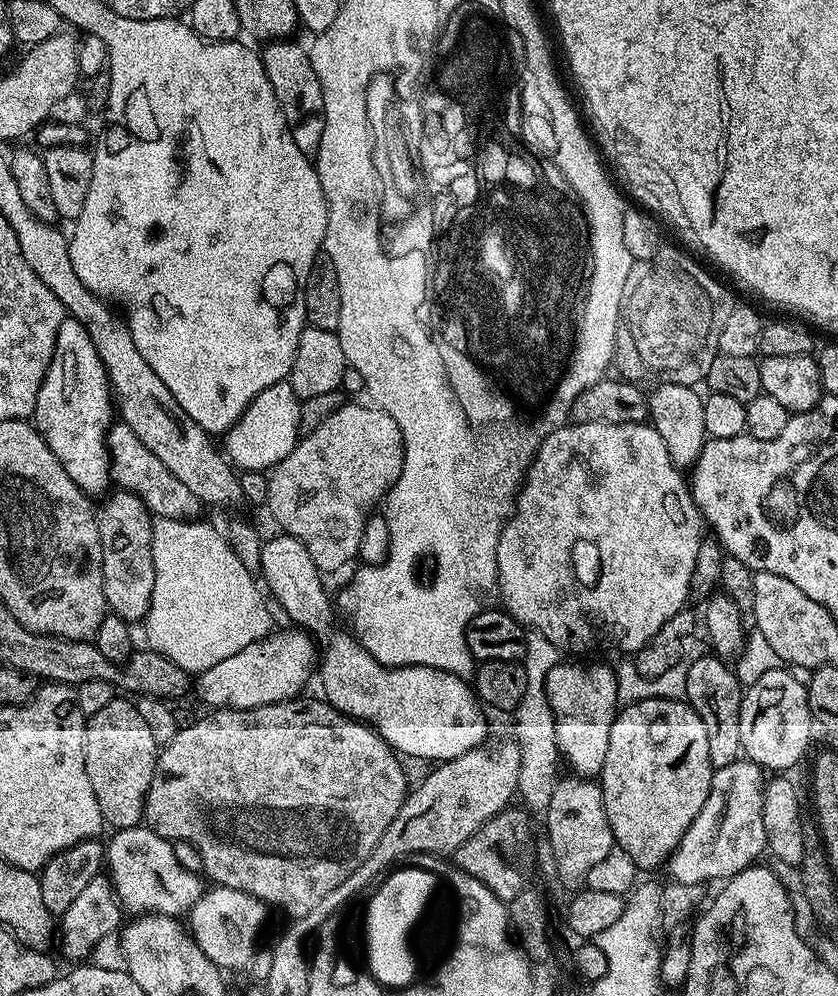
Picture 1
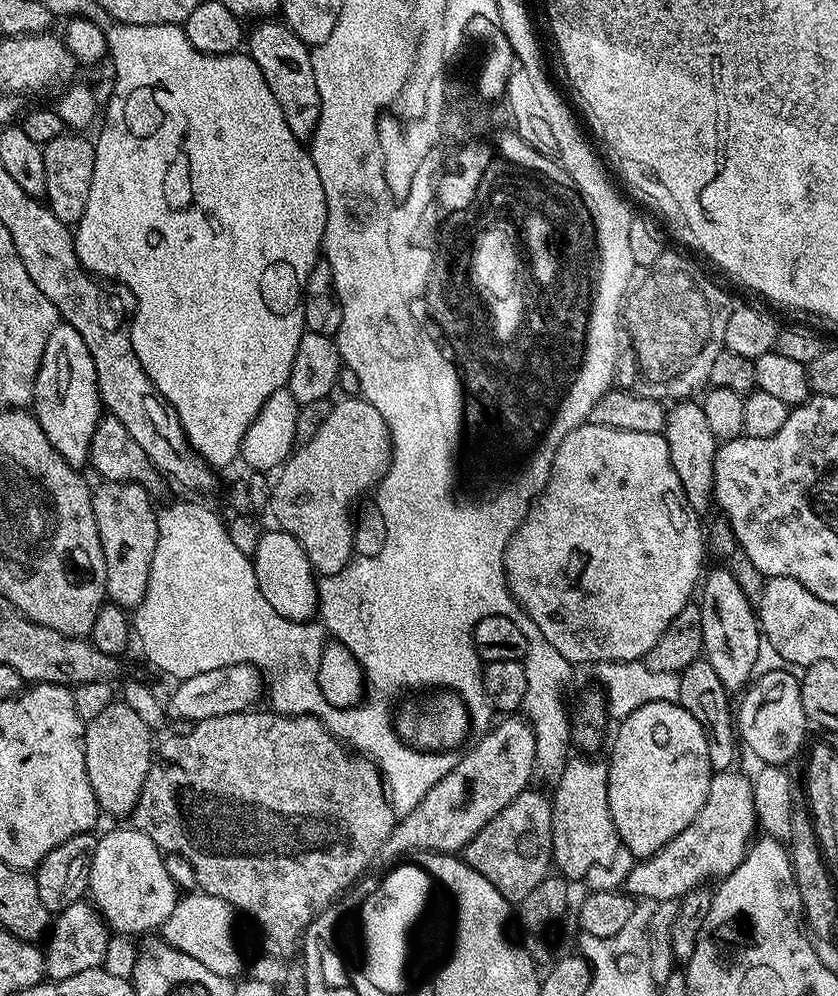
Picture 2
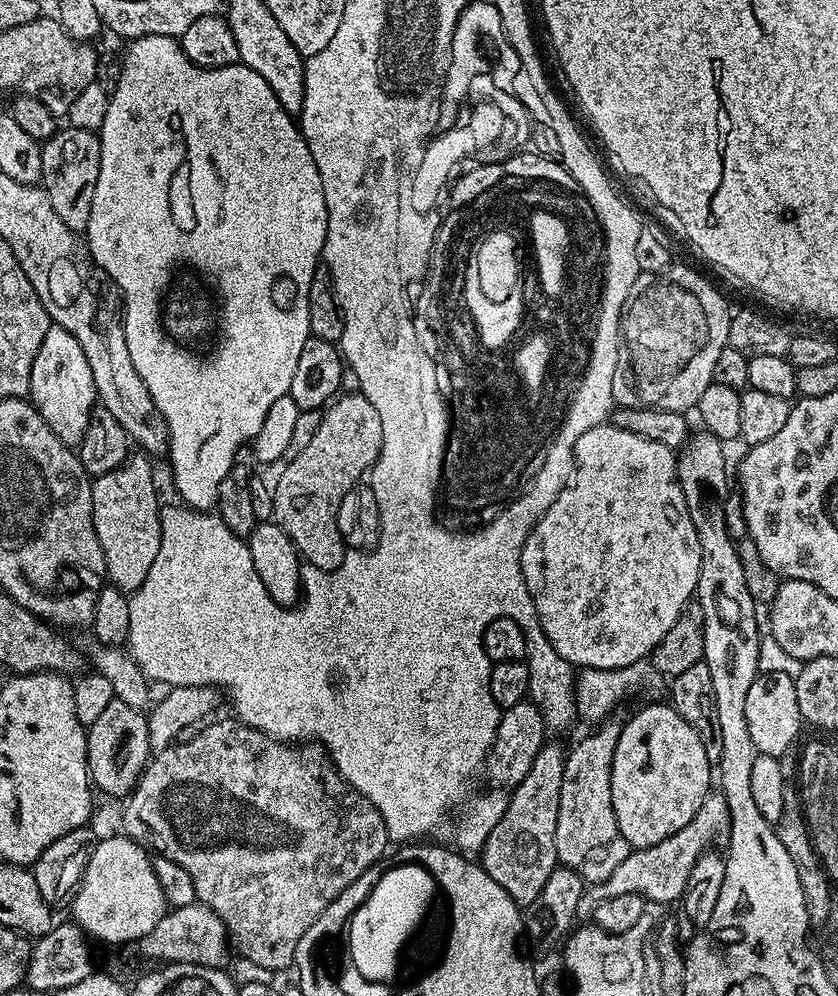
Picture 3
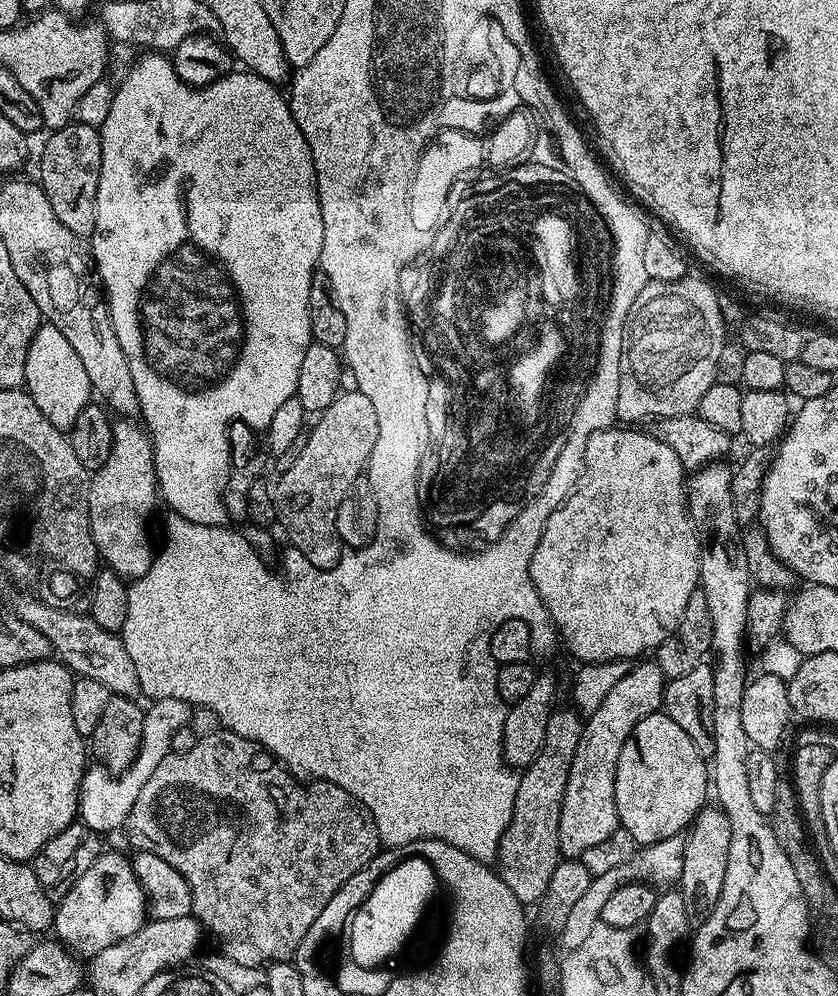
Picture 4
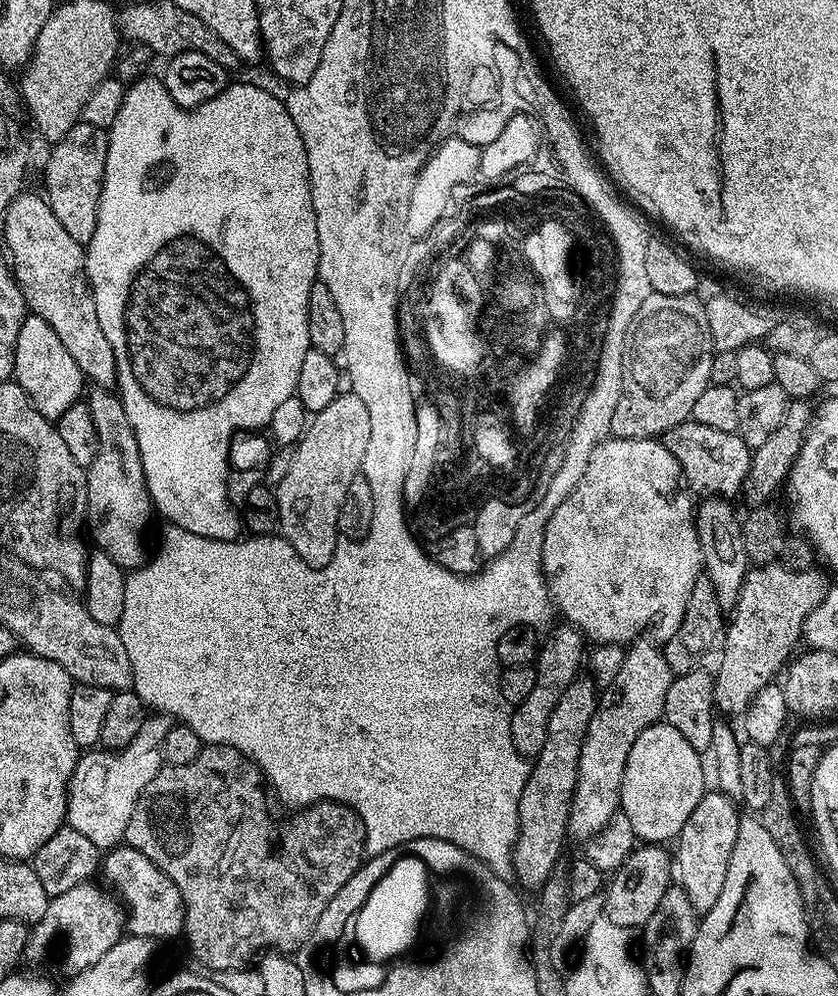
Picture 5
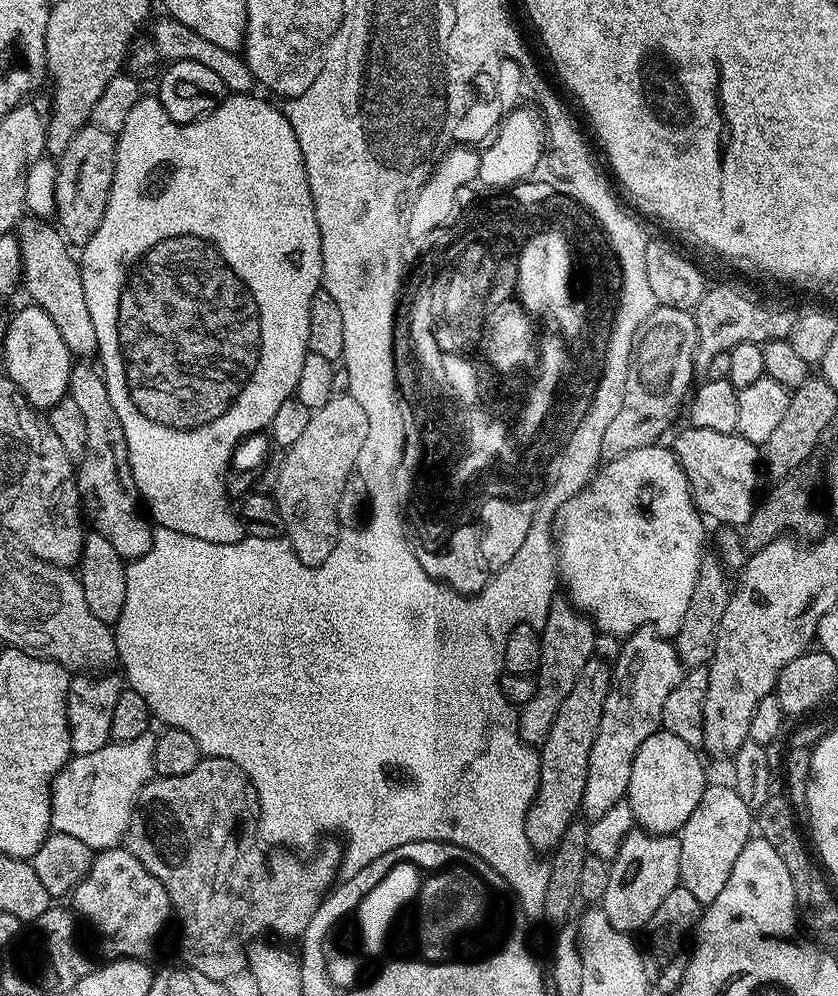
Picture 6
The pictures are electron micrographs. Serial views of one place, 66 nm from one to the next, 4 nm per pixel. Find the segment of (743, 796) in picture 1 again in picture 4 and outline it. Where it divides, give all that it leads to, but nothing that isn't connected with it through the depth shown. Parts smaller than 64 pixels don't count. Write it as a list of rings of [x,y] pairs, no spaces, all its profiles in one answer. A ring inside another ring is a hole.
[[[671,836],[662,842],[654,842],[637,847],[636,853],[622,866],[614,866],[607,874],[598,874],[592,878],[590,887],[582,893],[581,900],[570,909],[570,915],[566,917],[566,926],[556,934],[555,940],[560,949],[571,953],[590,938],[590,930],[596,924],[601,923],[600,915],[602,906],[606,906],[606,901],[614,890],[618,890],[627,884],[650,884],[653,886],[672,886],[677,883],[682,874],[682,858],[684,857],[684,840],[680,836]],[[664,884],[664,885],[660,885]]]

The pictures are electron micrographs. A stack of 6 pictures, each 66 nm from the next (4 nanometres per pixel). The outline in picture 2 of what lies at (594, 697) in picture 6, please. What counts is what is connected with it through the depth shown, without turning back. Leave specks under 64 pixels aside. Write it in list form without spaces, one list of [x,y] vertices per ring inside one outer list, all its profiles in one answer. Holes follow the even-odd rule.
[[[529,790],[510,802],[474,838],[462,853],[462,858],[482,878],[494,882],[494,886],[506,898],[509,905],[519,906],[522,898],[538,886],[538,882],[550,875],[552,863],[552,802],[547,795]]]

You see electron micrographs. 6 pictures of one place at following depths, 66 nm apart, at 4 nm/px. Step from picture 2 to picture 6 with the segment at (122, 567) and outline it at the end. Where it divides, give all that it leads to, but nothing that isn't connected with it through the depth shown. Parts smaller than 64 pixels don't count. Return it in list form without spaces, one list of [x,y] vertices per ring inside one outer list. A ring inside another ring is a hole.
[[[92,362],[73,363],[68,383],[68,396],[78,402],[78,410],[82,410],[82,418],[86,421],[86,450],[78,462],[76,485],[87,523],[92,523],[95,532],[102,534],[125,562],[131,562],[150,550],[153,525],[142,511],[140,491],[130,470],[126,434],[122,434],[122,422],[118,422],[118,413],[110,402],[104,374],[95,363],[88,363]]]

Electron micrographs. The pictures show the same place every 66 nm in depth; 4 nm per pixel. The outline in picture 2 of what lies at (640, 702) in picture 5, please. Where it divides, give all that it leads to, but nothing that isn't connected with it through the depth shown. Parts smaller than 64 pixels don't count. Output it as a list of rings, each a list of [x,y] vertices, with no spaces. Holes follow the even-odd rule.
[[[588,754],[576,755],[568,760],[561,777],[554,784],[556,793],[551,793],[550,796],[552,802],[552,863],[555,871],[569,882],[583,881],[586,873],[590,871],[590,866],[598,866],[598,862],[610,862],[614,850],[622,846],[620,835],[616,833],[614,818],[610,814],[607,763],[603,759],[592,760],[596,758]]]

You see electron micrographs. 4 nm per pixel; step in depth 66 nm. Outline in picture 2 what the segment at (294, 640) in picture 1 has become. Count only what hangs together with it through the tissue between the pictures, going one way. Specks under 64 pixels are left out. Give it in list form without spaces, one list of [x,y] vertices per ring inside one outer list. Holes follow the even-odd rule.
[[[235,664],[218,670],[206,670],[206,674],[194,674],[194,678],[186,678],[175,685],[172,697],[167,697],[166,712],[172,720],[205,720],[206,718],[218,718],[222,714],[234,714],[235,712],[247,712],[257,707],[256,699],[261,699],[266,684],[262,679],[259,668],[252,664]]]

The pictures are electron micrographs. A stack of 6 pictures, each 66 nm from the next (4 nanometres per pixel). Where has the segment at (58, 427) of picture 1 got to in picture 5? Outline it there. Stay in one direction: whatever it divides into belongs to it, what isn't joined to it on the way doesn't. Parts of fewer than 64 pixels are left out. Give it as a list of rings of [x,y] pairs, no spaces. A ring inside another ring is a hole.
[[[31,314],[24,317],[22,330],[18,330],[18,346],[14,350],[14,380],[22,386],[22,390],[26,390],[34,407],[53,422],[81,399],[86,388],[82,370],[78,362],[70,358],[66,346],[62,346],[62,338],[54,334],[50,322]]]

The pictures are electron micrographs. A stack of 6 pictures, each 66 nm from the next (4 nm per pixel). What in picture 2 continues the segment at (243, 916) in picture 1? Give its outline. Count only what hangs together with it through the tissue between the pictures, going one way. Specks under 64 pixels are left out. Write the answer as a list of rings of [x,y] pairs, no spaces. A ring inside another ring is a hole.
[[[199,890],[189,891],[177,899],[170,918],[162,926],[162,938],[171,948],[182,950],[182,954],[190,954],[198,958],[206,970],[214,970],[214,974],[236,978],[241,975],[244,960],[240,957],[240,948],[232,937],[236,928],[238,913],[231,904],[222,898],[214,898]],[[237,975],[237,976],[236,976]]]

